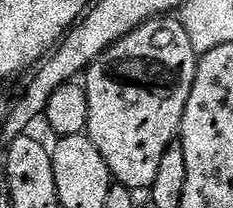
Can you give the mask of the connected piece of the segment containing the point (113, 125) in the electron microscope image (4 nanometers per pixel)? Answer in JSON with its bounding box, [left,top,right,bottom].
[85,16,198,192]

